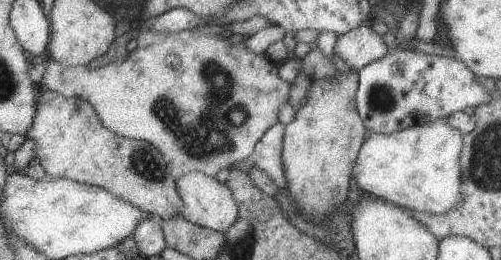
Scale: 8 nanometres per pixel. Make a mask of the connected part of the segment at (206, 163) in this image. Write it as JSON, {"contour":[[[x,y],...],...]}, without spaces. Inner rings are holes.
{"contour":[[[194,29],[181,30],[176,34],[170,36],[164,36],[157,32],[139,31],[136,37],[136,47],[132,51],[128,52],[127,57],[121,63],[112,63],[94,70],[90,70],[87,66],[75,66],[66,68],[60,63],[57,63],[51,59],[45,61],[45,69],[40,79],[41,89],[43,91],[53,92],[63,97],[70,98],[75,96],[76,98],[84,99],[89,102],[96,114],[99,116],[100,122],[109,131],[114,134],[123,136],[124,138],[131,137],[134,140],[141,140],[151,145],[154,145],[158,152],[163,155],[163,159],[169,169],[170,174],[176,179],[182,176],[184,173],[201,172],[201,175],[215,176],[222,168],[229,168],[232,163],[237,163],[237,160],[250,159],[250,155],[253,151],[253,146],[261,136],[267,131],[268,127],[278,122],[278,109],[283,104],[287,104],[287,94],[289,93],[289,87],[291,84],[285,82],[277,76],[278,64],[274,64],[269,58],[263,54],[254,54],[250,52],[243,43],[237,45],[231,45],[227,39],[217,39],[211,35],[201,35]]]}

